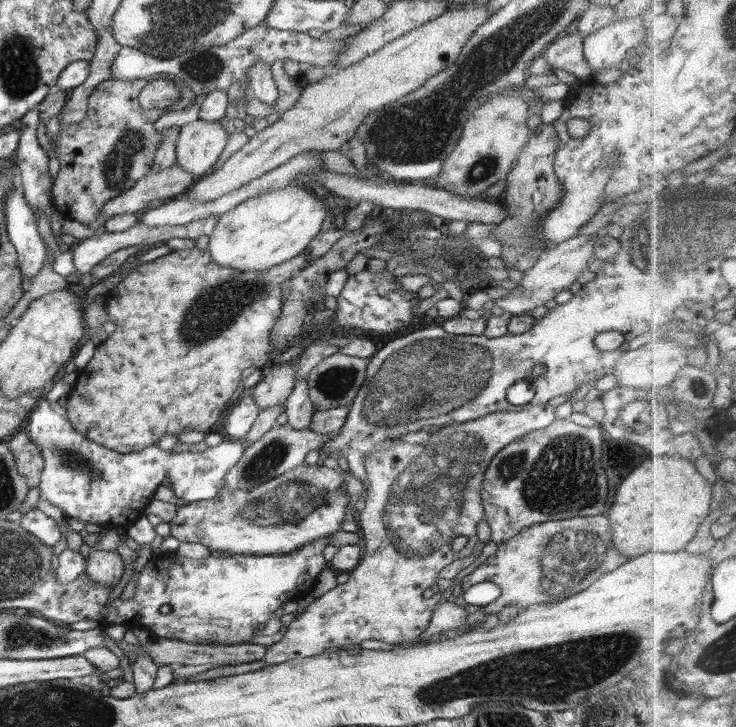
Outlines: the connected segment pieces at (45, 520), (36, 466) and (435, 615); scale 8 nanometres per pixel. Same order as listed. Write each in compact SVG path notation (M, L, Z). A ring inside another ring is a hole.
M36 507L22 514L19 523L20 527L28 530L31 535L36 536L37 540L48 547L54 548L61 543L62 532L58 523Z
M25 425L14 433L7 444L14 455L17 471L27 480L27 486L38 487L44 459L40 455L40 447L30 439L30 433Z
M446 601L438 604L432 613L428 628L420 635L420 640L424 638L432 640L434 634L440 634L444 630L463 629L462 626L466 628L466 620L468 620L468 612L461 603Z

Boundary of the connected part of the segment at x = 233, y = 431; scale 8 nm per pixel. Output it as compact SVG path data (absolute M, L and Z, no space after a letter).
M249 391L245 392L240 402L230 410L230 414L224 418L224 430L226 430L226 438L228 439L244 439L246 434L250 432L254 421L259 416L261 409L255 402Z

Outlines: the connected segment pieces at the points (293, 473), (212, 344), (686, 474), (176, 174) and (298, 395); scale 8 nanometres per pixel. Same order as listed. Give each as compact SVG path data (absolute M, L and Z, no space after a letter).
M322 463L300 465L252 490L222 486L212 500L178 507L176 515L167 523L170 535L180 543L200 543L212 554L286 554L342 530L348 512L356 517L362 505L362 492L362 480L349 470L332 469Z
M192 247L190 249L172 250L162 258L137 267L118 286L104 295L107 301L108 317L116 325L116 331L103 344L96 347L95 355L83 369L78 371L76 384L74 384L70 394L67 395L66 417L70 420L70 424L74 426L76 432L84 434L88 440L93 440L96 444L101 444L110 450L121 453L136 452L152 444L158 444L158 441L166 434L177 435L188 430L208 433L211 426L220 418L220 413L228 404L228 399L234 396L240 382L243 381L242 372L244 372L244 369L250 368L250 366L267 368L275 350L270 342L270 336L273 334L274 326L281 316L281 306L283 305L281 287L288 284L288 280L292 279L299 271L309 266L311 263L309 262L309 256L302 252L294 259L278 264L273 268L250 270L249 272L241 272L234 268L223 268L220 264L210 260L210 257L208 248Z
M682 454L678 456L652 456L646 458L636 470L632 470L622 484L618 486L618 492L614 496L614 504L608 510L610 526L612 526L612 540L616 550L622 556L634 558L642 556L646 552L680 552L686 550L686 546L696 538L700 532L702 523L710 517L714 502L714 484L705 478L694 461Z
M176 164L156 173L151 170L126 192L108 200L102 208L102 214L98 214L98 220L106 222L114 215L140 214L150 202L158 198L166 202L183 196L196 180L192 173Z
M307 377L296 381L293 392L284 406L288 417L286 423L288 427L294 428L294 430L309 428L316 409L309 398Z

